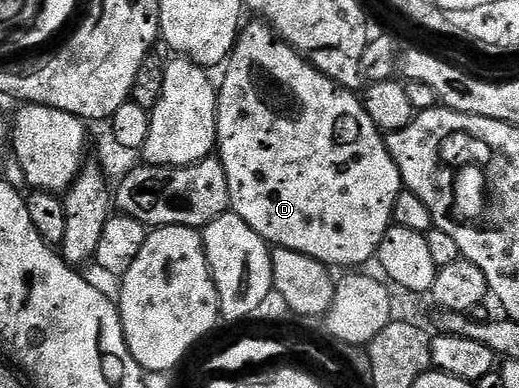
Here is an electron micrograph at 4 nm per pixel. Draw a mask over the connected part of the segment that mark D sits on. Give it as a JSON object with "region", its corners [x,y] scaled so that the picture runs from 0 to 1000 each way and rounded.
{"region":[[[489,57],[497,62],[476,59],[472,70],[461,80],[459,103],[451,113],[451,126],[443,131],[443,152],[435,157],[432,168],[432,183],[435,188],[428,196],[428,216],[424,206],[424,224],[420,227],[420,376],[416,384],[418,410],[428,415],[432,428],[432,448],[439,448],[439,500],[443,503],[443,536],[462,562],[470,562],[470,572],[478,572],[478,582],[486,582],[486,593],[493,593],[493,603],[501,603],[501,613],[509,613],[513,626],[526,634],[528,639],[553,639],[555,644],[576,649],[582,657],[592,657],[593,665],[615,670],[617,678],[630,686],[642,686],[645,691],[667,691],[659,696],[682,696],[688,680],[705,680],[723,668],[728,655],[728,637],[732,624],[740,613],[740,603],[748,590],[755,585],[755,570],[759,564],[759,534],[763,531],[763,510],[778,492],[778,477],[775,469],[775,451],[771,438],[763,428],[763,418],[755,407],[755,397],[748,397],[744,384],[744,363],[738,343],[728,338],[726,325],[717,314],[717,304],[709,304],[705,291],[703,265],[684,240],[676,237],[672,227],[657,227],[645,206],[634,206],[622,186],[603,175],[590,152],[576,139],[565,119],[547,111],[538,103],[528,88],[528,75],[511,57]]]}

